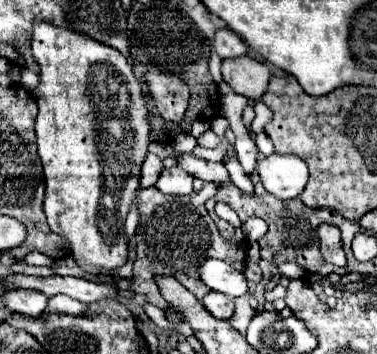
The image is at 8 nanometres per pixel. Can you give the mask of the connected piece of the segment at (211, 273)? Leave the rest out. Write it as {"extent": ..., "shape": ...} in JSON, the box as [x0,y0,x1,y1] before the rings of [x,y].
{"extent":[200,260,250,298],"shape":[[[206,260],[200,268],[200,278],[202,282],[214,290],[214,292],[222,292],[230,298],[238,298],[244,296],[250,290],[250,284],[246,280],[244,274],[240,274],[236,268],[232,268],[230,264],[222,262],[222,260]]]}

